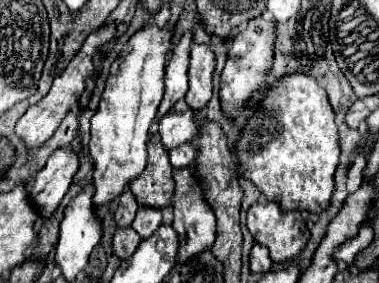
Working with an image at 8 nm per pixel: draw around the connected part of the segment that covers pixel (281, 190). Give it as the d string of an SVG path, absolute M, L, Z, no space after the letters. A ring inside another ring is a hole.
M290 75L278 83L274 83L258 107L258 113L250 119L244 129L242 139L238 141L238 157L240 167L248 179L272 201L278 199L284 211L308 211L322 213L330 207L330 199L334 193L334 173L340 159L340 135L334 123L334 111L328 103L328 95L322 87L318 87L316 79L306 75Z

